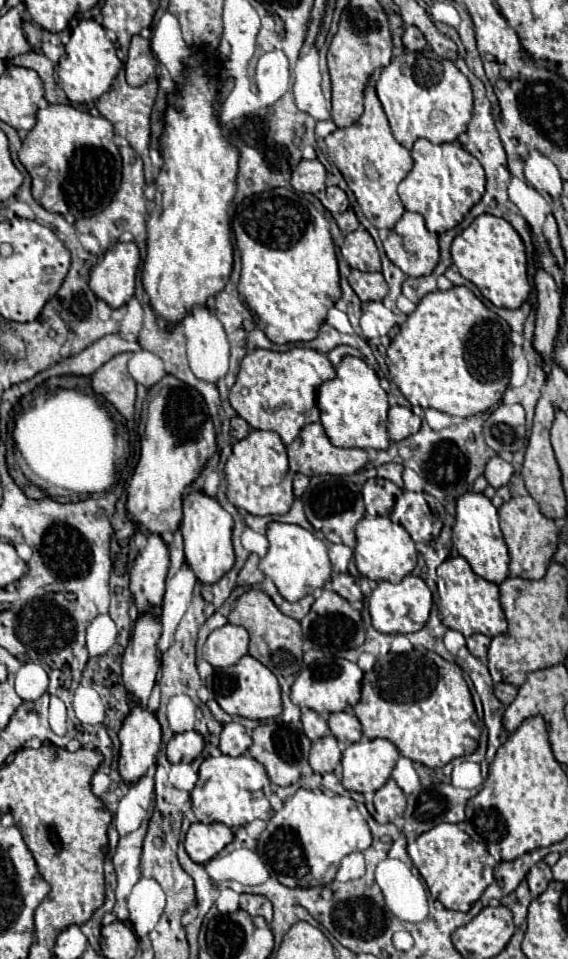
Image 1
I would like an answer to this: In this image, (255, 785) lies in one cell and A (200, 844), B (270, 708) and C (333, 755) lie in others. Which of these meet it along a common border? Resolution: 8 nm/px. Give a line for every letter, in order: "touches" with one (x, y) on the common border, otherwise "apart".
A: touches (214, 822)
B: apart
C: apart

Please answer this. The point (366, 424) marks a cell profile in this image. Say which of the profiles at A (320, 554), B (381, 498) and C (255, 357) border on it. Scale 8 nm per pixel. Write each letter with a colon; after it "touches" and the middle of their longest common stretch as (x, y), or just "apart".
A: apart
B: apart
C: touches (324, 382)

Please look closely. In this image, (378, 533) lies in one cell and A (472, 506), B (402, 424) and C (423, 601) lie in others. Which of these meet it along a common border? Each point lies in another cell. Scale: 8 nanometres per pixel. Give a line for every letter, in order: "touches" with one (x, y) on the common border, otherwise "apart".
A: apart
B: apart
C: touches (395, 582)

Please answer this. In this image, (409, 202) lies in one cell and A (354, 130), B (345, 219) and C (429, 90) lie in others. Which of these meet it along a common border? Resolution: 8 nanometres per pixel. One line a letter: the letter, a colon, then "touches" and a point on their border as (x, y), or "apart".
A: touches (403, 178)
B: apart
C: touches (431, 141)

